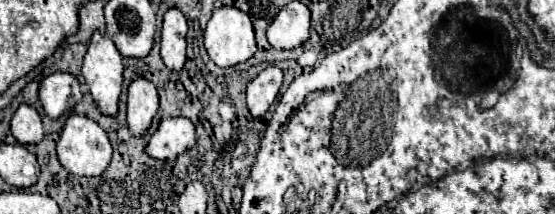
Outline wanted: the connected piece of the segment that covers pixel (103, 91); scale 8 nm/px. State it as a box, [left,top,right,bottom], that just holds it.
[82,31,124,117]

